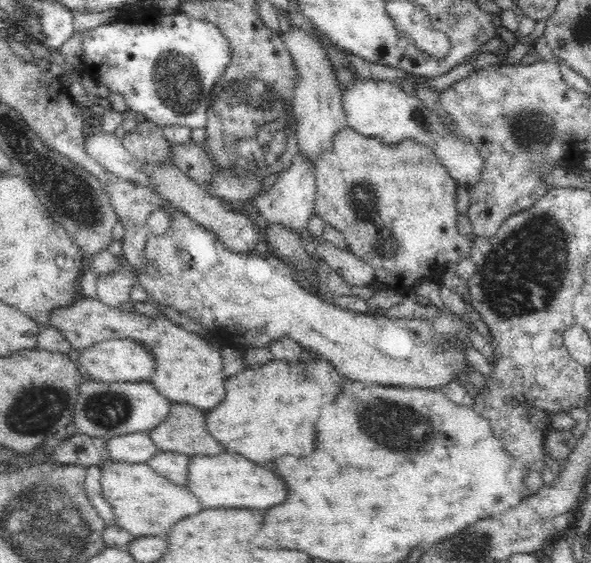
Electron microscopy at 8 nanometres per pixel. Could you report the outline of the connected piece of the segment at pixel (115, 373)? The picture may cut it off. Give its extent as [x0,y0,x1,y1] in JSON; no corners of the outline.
[76,337,157,383]

